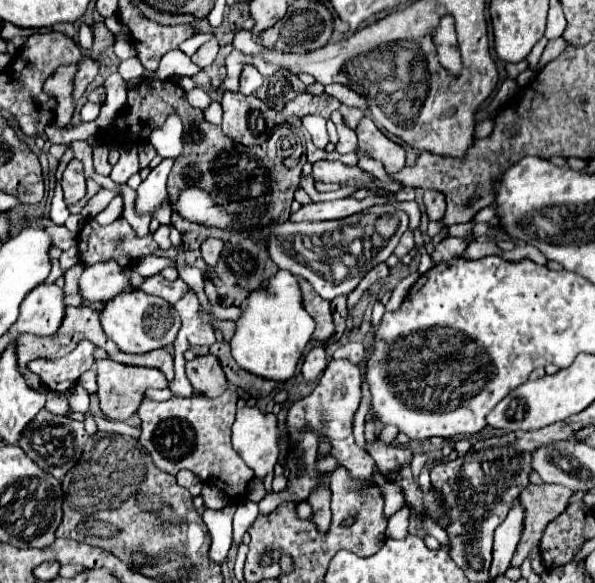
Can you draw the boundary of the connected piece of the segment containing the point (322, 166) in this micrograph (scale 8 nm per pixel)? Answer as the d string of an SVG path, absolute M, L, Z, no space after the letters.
M320 159L312 165L312 175L316 181L324 181L324 183L346 183L348 179L360 181L364 185L372 183L372 175L364 173L362 169L348 167L340 161L326 161L326 159Z

